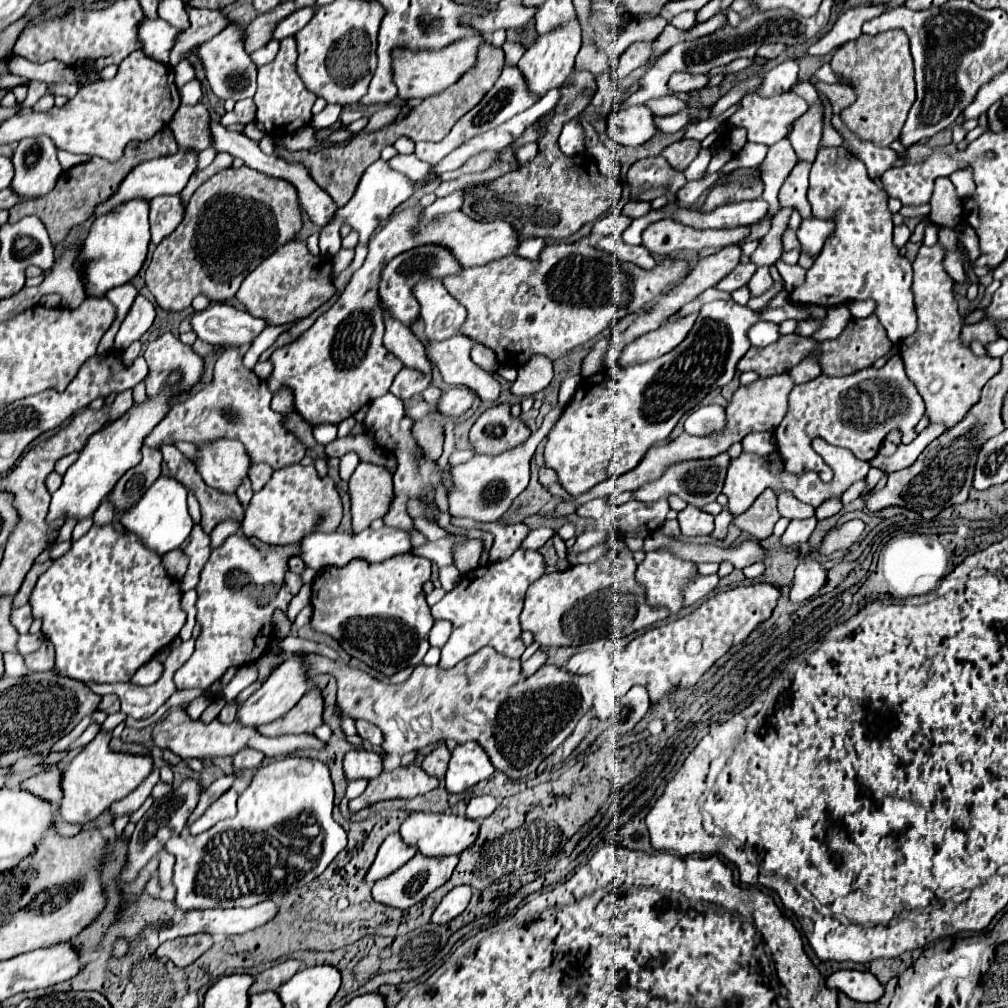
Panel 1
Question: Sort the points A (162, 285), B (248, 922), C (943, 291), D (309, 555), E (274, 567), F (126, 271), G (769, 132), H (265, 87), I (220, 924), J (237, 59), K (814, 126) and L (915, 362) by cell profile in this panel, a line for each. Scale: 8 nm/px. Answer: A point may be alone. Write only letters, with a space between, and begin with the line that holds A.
A
B I
C L
D
E
F
G
H
J
K

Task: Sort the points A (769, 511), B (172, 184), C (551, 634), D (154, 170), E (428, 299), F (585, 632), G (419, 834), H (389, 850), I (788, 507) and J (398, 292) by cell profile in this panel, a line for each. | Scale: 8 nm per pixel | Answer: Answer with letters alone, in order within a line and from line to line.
A
B D
C F
E
G
H
I
J

